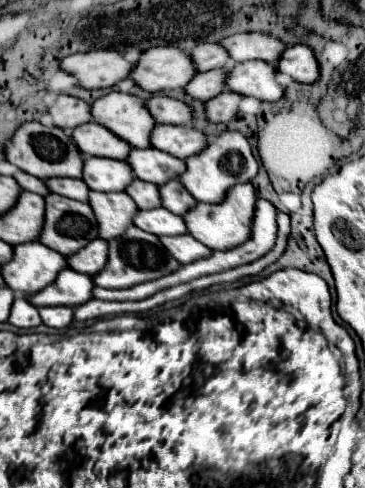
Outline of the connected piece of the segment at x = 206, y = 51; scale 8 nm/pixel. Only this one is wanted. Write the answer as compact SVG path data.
M198 44L192 52L190 52L192 60L196 62L198 72L206 72L212 68L224 68L230 64L230 54L226 54L226 50L222 50L222 46L216 44Z

